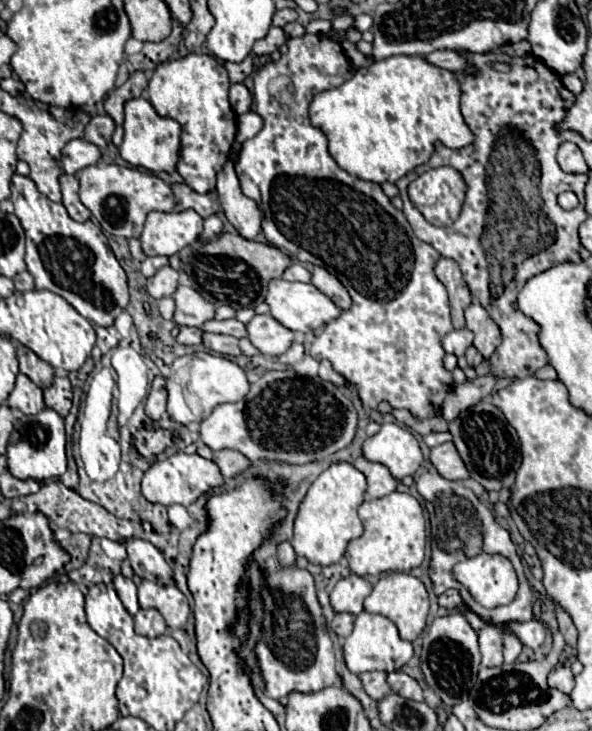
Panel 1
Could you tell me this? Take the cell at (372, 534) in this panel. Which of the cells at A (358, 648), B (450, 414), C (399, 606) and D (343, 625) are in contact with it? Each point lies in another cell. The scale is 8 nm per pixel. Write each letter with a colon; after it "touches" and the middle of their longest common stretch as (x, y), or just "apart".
A: apart
B: apart
C: touches (395, 571)
D: apart

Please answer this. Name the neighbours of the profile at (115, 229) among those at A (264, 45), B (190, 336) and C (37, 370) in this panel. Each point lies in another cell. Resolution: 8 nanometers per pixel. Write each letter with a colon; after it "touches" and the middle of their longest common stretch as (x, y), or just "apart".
A: apart
B: apart
C: apart

